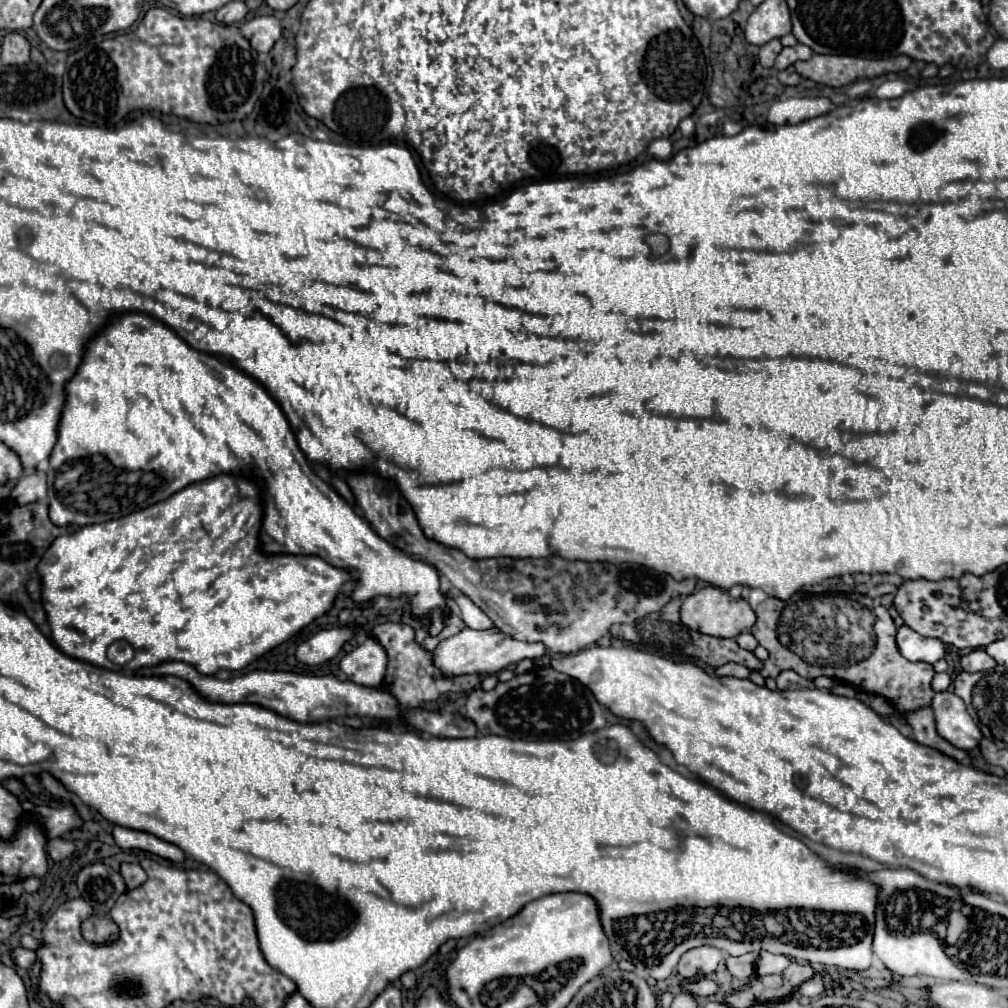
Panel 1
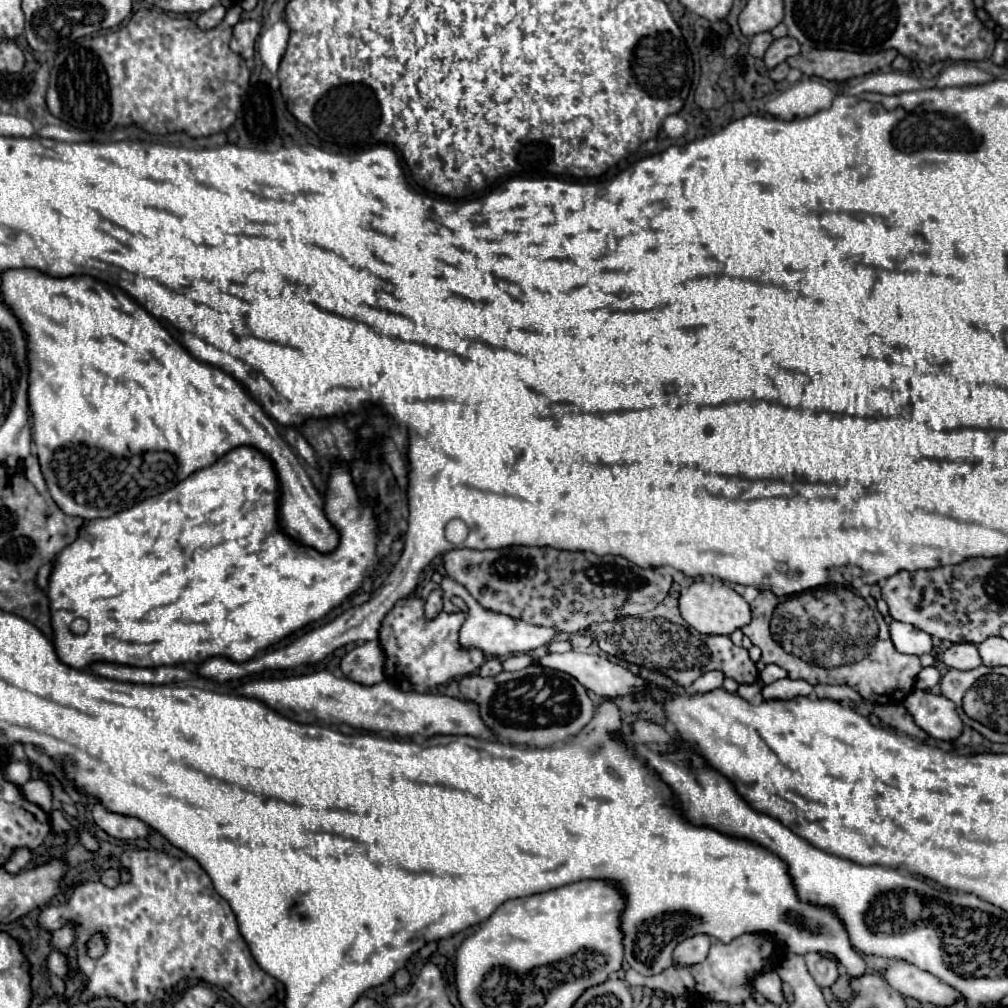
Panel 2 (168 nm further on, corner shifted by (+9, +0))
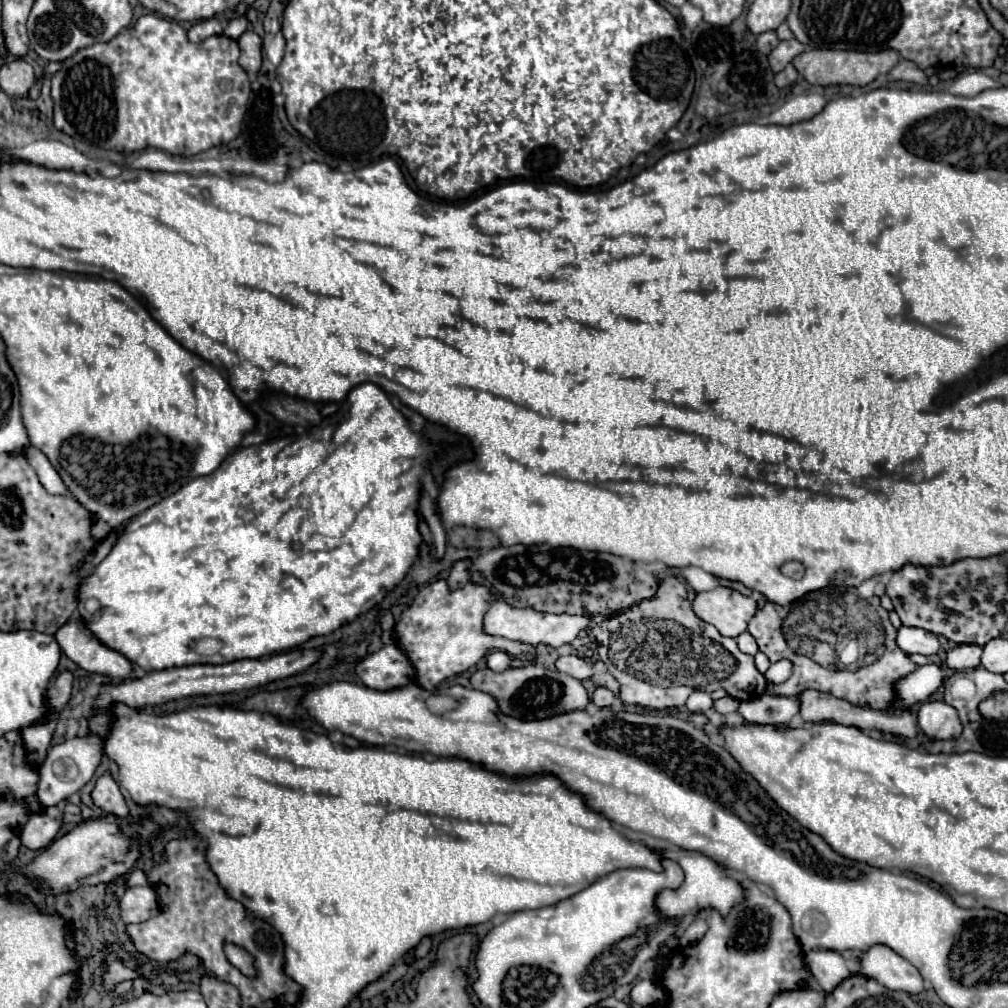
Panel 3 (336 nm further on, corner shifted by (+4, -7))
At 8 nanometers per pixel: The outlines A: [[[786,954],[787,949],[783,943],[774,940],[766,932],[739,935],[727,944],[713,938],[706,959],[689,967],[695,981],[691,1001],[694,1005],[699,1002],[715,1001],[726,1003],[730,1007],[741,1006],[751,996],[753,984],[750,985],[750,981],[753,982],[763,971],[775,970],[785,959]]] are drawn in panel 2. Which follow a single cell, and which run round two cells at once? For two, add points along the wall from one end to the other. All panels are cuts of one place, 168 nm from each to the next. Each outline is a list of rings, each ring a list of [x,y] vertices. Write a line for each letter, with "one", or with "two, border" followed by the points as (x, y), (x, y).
A: one

